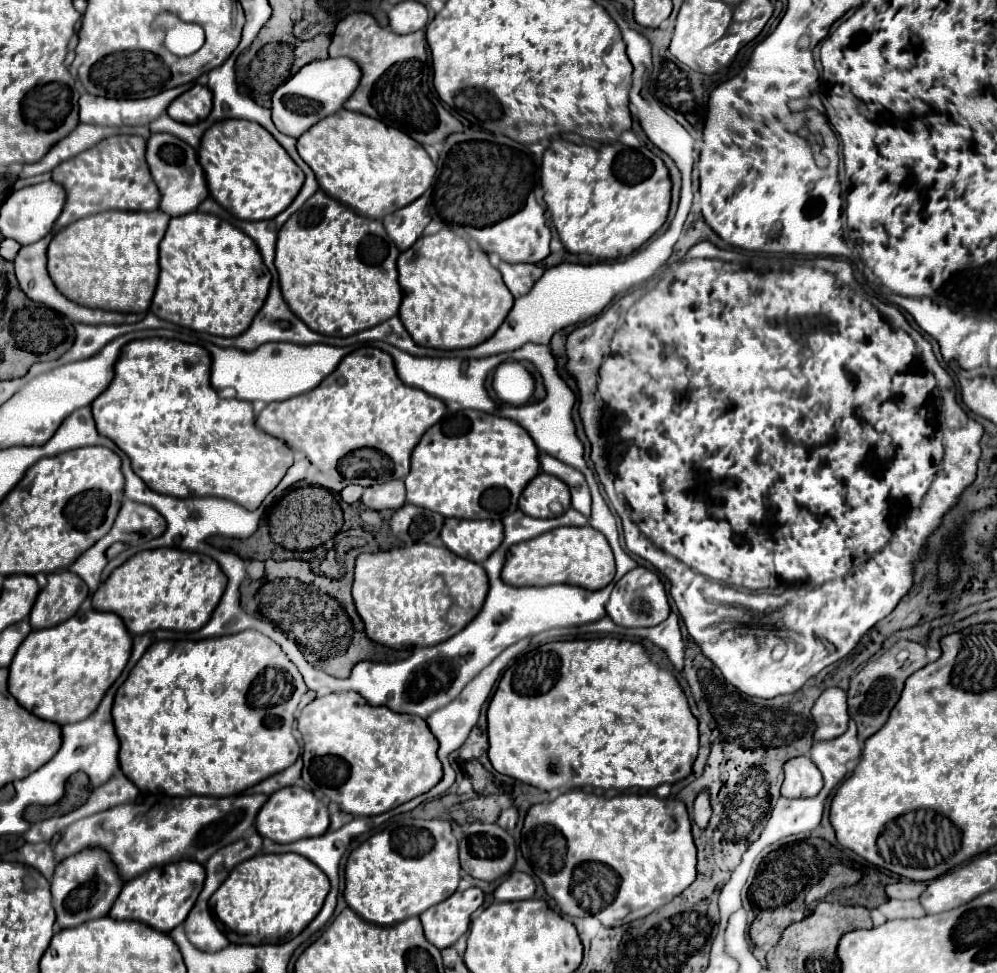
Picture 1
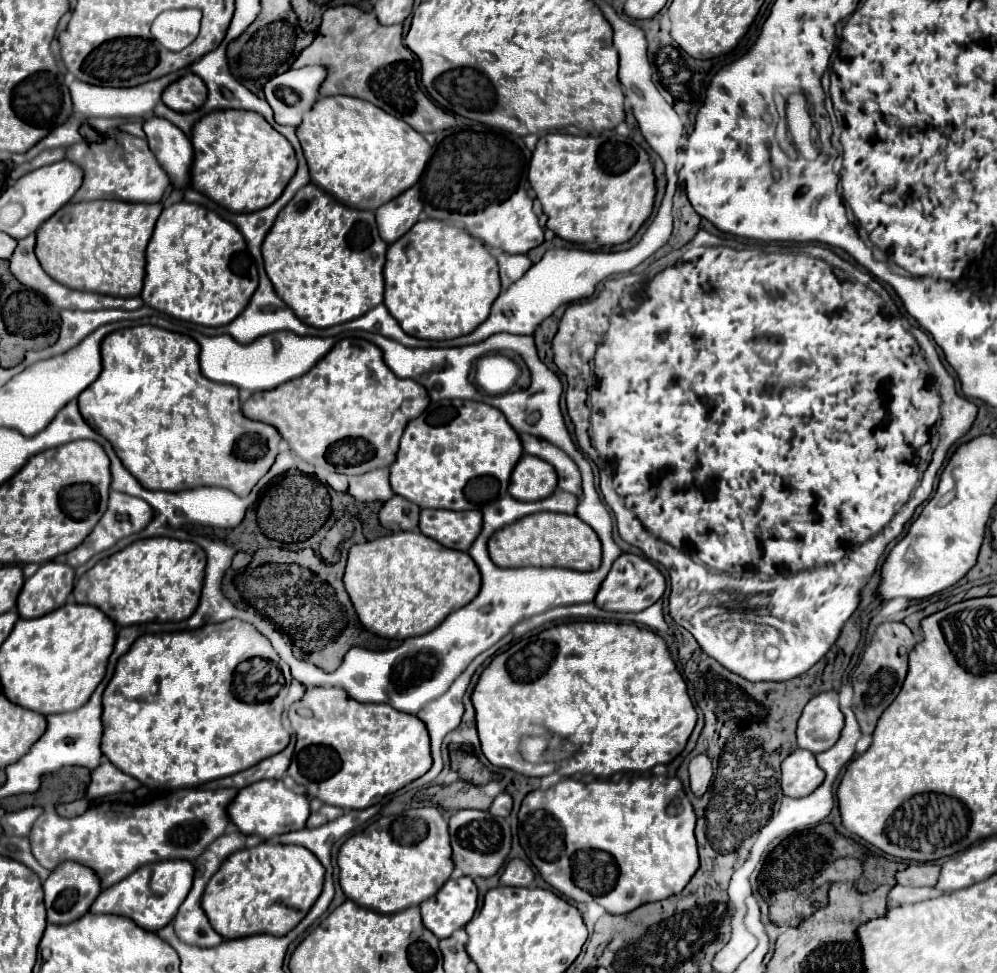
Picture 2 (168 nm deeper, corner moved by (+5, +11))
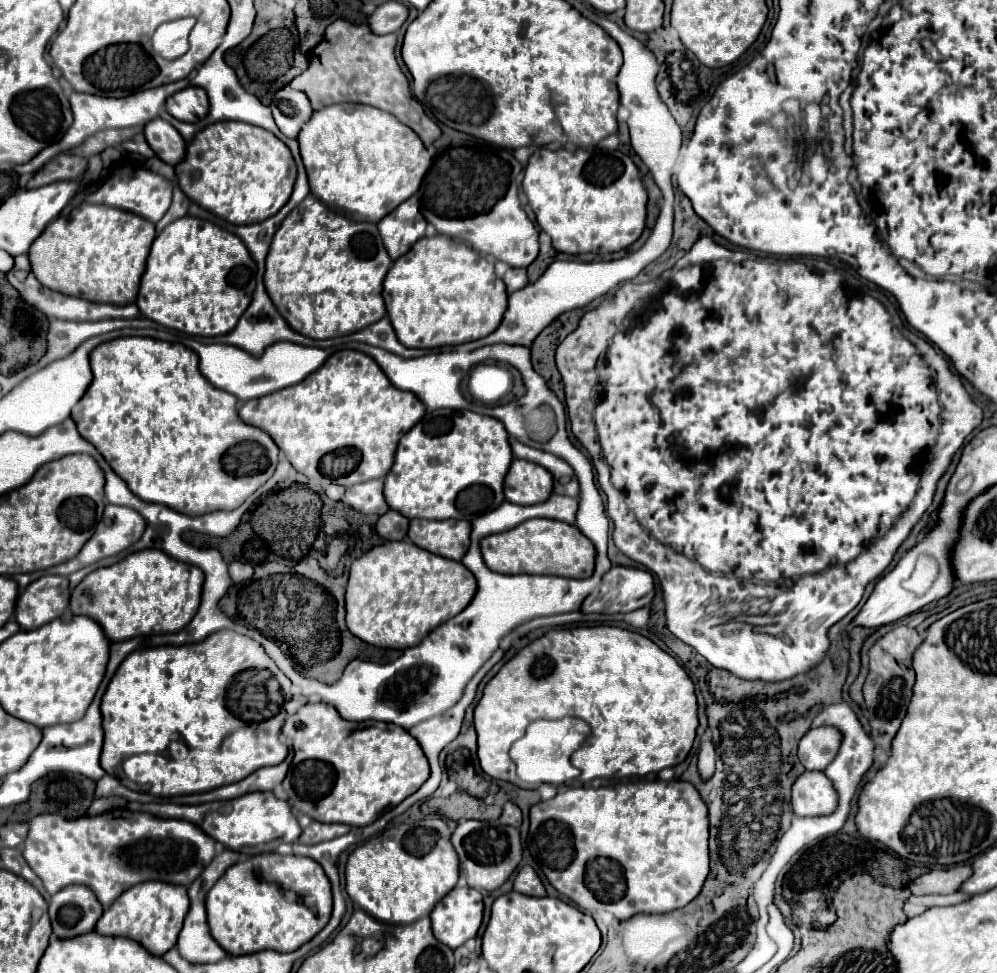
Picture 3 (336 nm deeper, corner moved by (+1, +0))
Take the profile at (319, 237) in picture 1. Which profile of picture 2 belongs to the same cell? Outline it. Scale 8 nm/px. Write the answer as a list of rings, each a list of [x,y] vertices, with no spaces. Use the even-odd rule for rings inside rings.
[[[306,184],[296,196],[282,208],[274,226],[262,244],[264,268],[276,290],[276,294],[294,310],[298,320],[314,328],[330,328],[352,318],[358,318],[382,304],[384,298],[384,256],[386,242],[380,238],[374,212],[356,210],[340,204],[328,192],[316,184]]]

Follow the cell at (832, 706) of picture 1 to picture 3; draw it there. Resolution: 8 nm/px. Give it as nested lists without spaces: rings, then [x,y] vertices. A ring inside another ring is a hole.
[[[814,727],[800,739],[798,759],[808,771],[824,771],[836,757],[838,749],[840,733],[836,731],[836,727]]]

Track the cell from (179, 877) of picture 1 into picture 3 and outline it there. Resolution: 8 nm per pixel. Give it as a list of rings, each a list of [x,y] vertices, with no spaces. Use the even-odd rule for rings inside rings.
[[[148,881],[138,883],[136,887],[130,887],[124,891],[98,919],[96,931],[100,935],[124,935],[134,941],[138,941],[142,947],[146,947],[152,955],[164,955],[170,947],[176,945],[178,933],[182,929],[182,921],[190,909],[188,899],[188,887],[186,885],[174,885],[174,883],[160,883],[160,881]]]

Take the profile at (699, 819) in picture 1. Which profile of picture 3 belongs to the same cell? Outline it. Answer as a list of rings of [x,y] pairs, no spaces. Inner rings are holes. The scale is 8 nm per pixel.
[[[704,741],[700,745],[700,753],[698,753],[698,773],[704,781],[708,781],[714,775],[714,745],[712,741]]]

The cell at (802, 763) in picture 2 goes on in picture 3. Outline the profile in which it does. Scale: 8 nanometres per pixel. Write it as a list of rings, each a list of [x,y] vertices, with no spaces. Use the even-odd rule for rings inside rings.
[[[804,771],[792,785],[792,809],[800,817],[828,815],[836,809],[838,795],[820,771]]]

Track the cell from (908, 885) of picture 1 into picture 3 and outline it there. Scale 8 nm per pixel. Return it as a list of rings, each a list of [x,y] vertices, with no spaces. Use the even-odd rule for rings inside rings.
[[[956,865],[950,869],[934,869],[926,875],[920,875],[918,879],[914,879],[908,889],[912,895],[948,895],[948,893],[956,893],[960,883],[964,883],[964,879],[968,879],[972,873],[970,865]]]

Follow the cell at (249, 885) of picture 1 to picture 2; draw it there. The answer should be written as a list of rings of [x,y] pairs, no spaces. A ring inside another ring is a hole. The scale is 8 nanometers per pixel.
[[[260,842],[254,848],[244,848],[230,854],[220,870],[210,878],[206,892],[202,896],[202,908],[212,924],[212,928],[222,938],[244,938],[250,934],[274,934],[284,936],[308,914],[322,892],[324,884],[324,866],[318,858],[306,850],[304,846],[294,844],[276,844],[276,842]]]

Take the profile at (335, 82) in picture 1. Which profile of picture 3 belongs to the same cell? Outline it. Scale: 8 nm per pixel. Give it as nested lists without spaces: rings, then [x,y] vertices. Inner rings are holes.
[[[290,87],[280,89],[272,99],[272,113],[278,129],[288,137],[298,137],[302,125],[312,117],[314,109],[302,91],[292,91]]]

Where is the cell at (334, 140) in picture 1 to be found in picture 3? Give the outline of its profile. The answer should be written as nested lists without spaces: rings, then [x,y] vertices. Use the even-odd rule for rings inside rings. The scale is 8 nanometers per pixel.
[[[344,103],[316,111],[302,127],[298,143],[312,195],[332,211],[368,223],[378,223],[410,199],[432,167],[432,155],[410,127],[368,105]]]

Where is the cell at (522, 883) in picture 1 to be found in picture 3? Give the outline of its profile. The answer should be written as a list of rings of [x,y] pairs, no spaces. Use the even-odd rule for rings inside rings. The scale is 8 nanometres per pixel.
[[[524,865],[518,871],[518,875],[514,879],[514,891],[530,895],[530,897],[544,897],[546,895],[546,889],[544,889],[540,877],[536,875],[536,871],[530,865]]]

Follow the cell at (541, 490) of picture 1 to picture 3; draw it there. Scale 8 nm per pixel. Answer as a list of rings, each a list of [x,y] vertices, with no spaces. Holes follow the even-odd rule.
[[[514,459],[504,481],[506,501],[516,505],[536,505],[548,501],[554,489],[552,475],[536,463]]]

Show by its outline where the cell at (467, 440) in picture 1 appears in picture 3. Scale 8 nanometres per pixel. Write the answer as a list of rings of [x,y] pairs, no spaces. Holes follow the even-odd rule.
[[[432,411],[400,439],[394,465],[384,483],[384,497],[392,509],[410,519],[472,521],[488,511],[494,511],[504,501],[504,477],[512,465],[512,459],[514,455],[508,443],[508,433],[498,419],[474,411]]]

